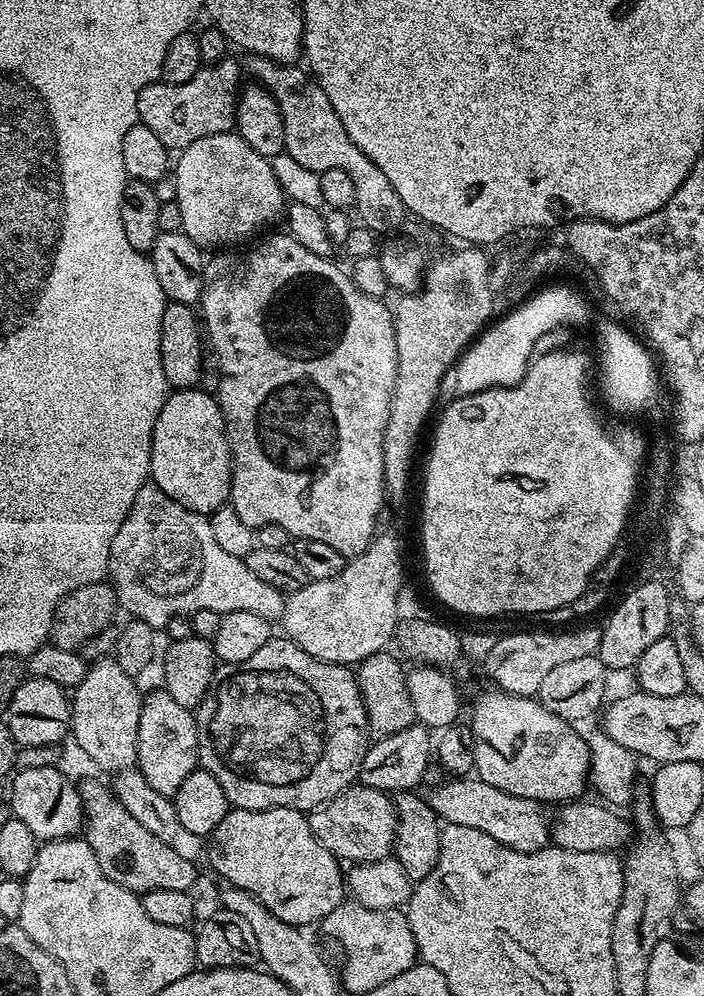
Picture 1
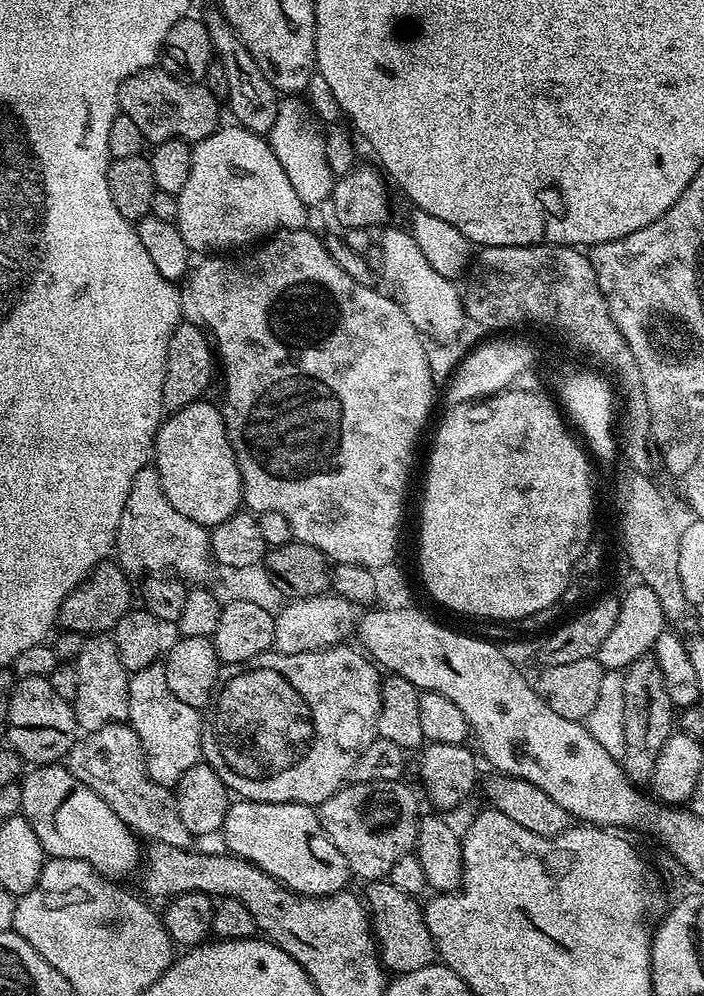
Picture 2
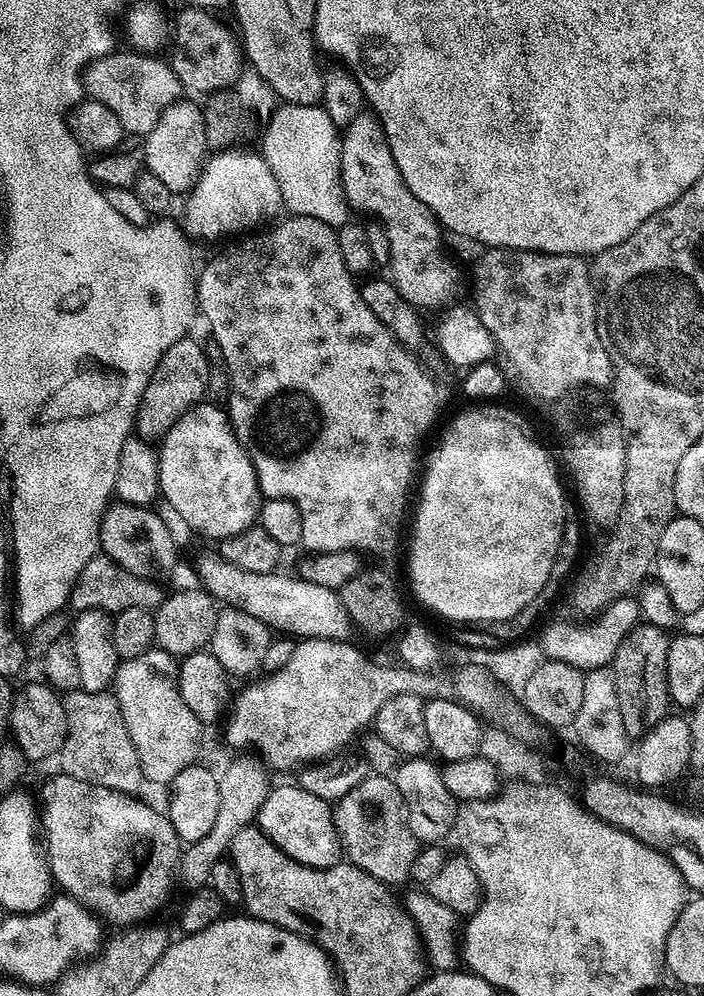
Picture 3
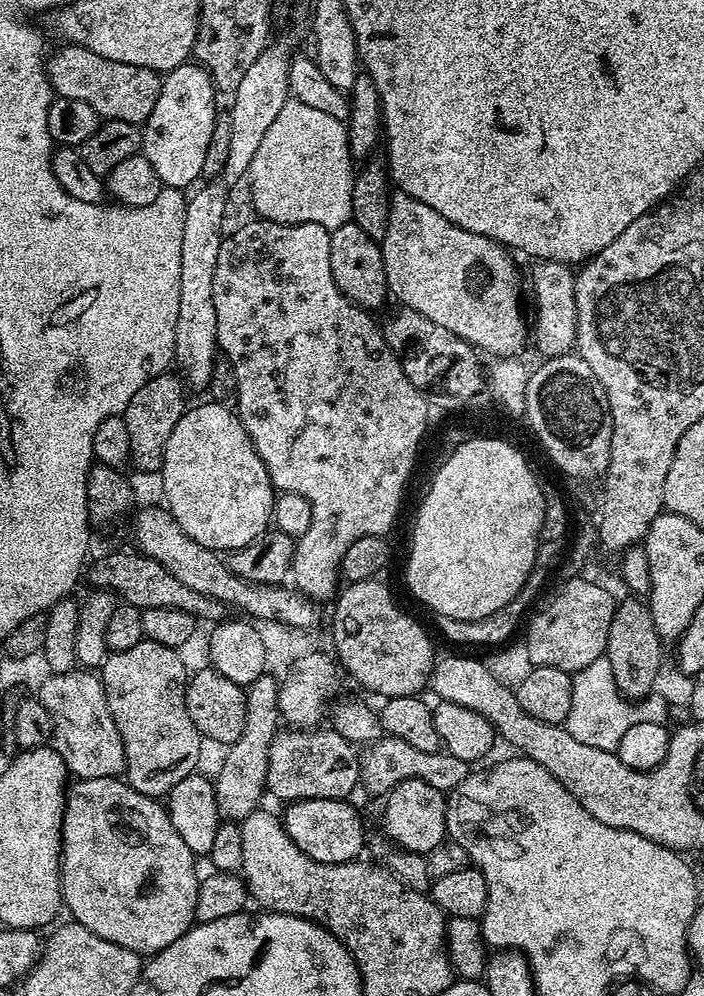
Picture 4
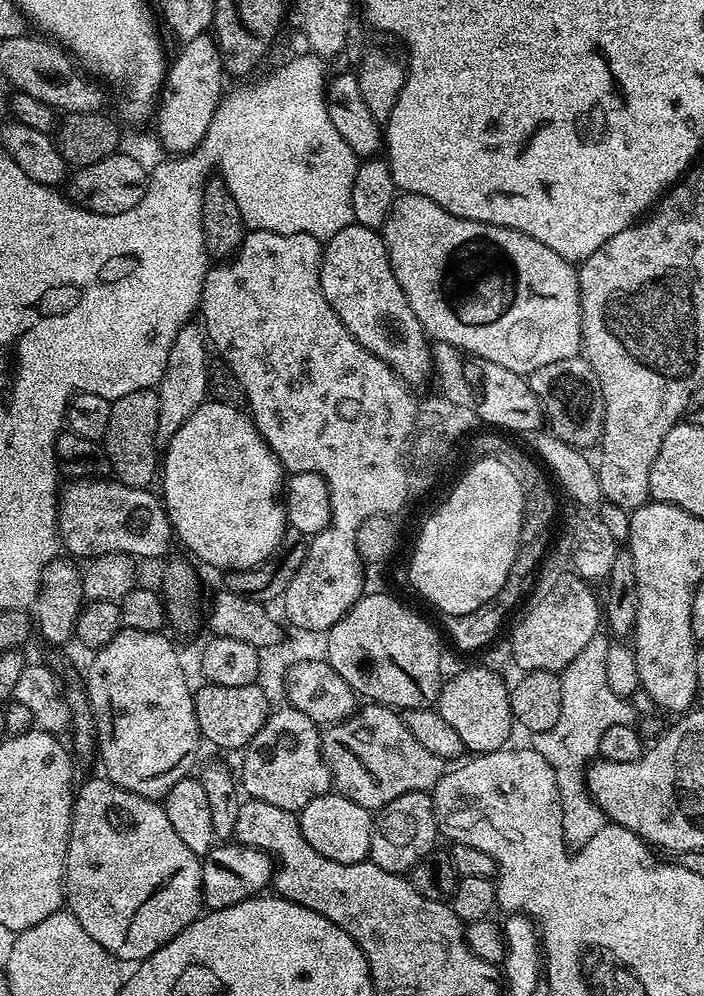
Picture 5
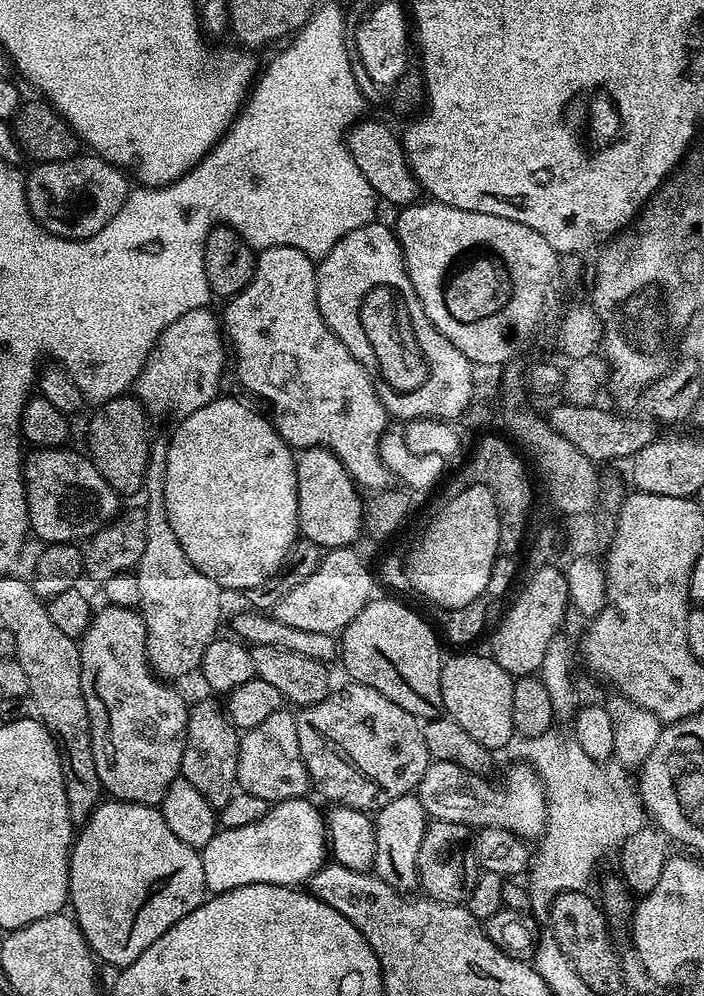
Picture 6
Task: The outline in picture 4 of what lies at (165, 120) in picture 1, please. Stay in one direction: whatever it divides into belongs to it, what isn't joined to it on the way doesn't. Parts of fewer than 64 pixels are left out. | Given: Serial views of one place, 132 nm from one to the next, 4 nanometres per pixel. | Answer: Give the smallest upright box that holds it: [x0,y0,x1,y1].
[46,42,161,126]

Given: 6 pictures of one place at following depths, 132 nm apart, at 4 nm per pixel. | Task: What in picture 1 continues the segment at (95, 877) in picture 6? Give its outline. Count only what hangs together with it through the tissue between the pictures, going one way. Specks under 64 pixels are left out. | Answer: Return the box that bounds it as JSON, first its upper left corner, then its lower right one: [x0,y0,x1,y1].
[11,767,84,842]

